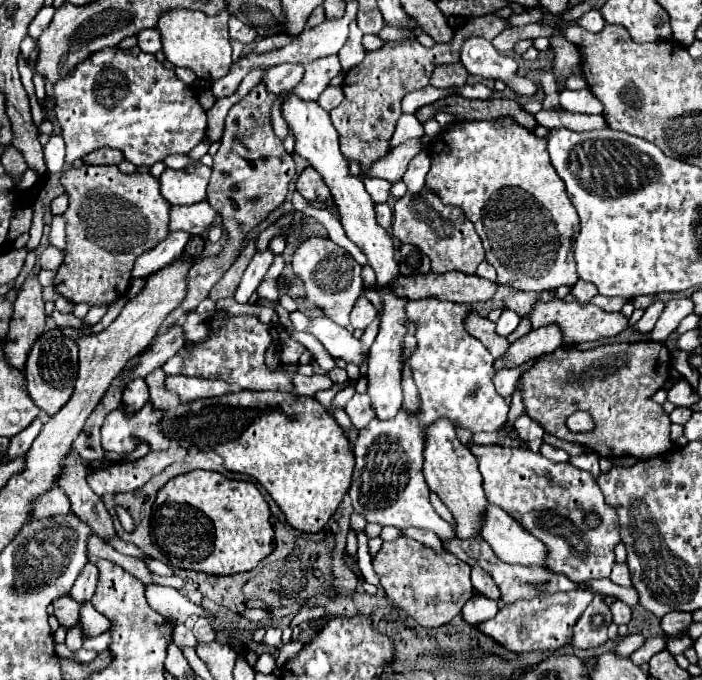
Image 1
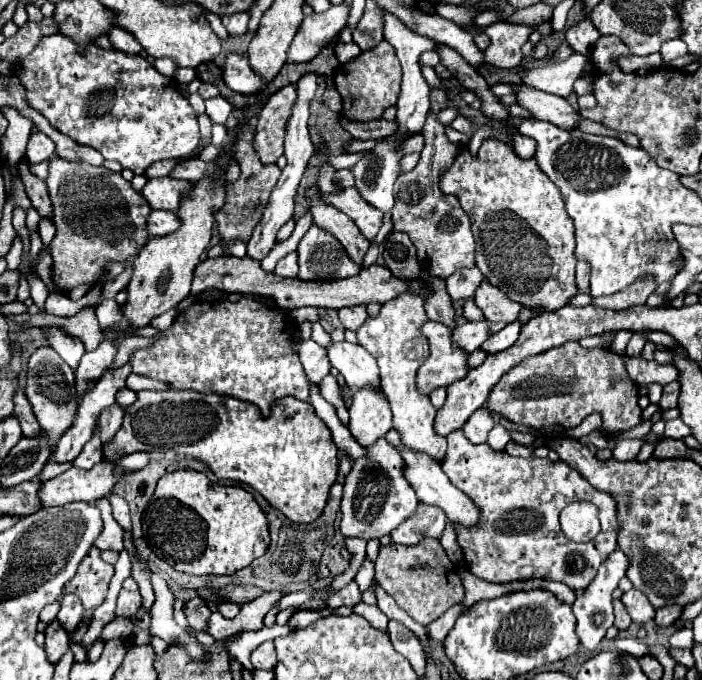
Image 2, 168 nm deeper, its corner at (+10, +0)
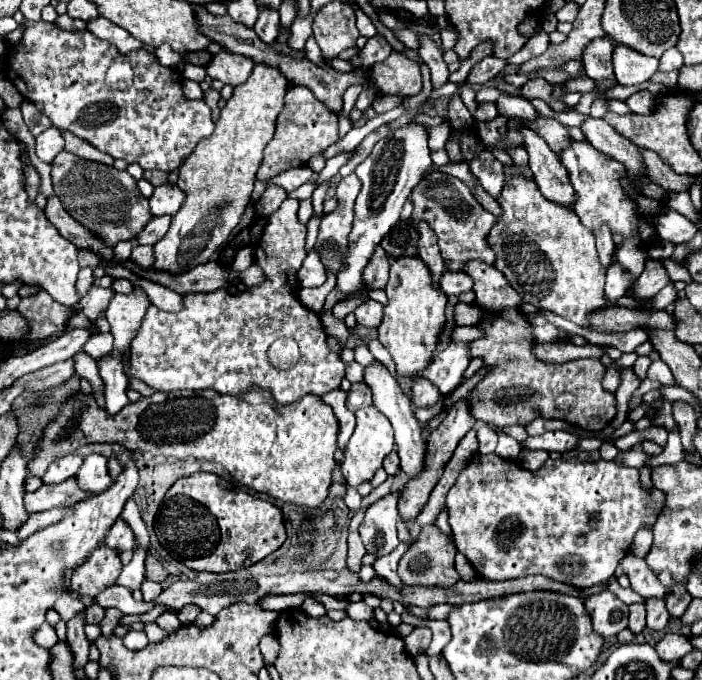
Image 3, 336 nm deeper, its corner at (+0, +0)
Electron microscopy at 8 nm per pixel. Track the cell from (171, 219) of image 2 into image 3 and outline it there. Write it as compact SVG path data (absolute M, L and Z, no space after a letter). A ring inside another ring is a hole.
M170 215L154 217L154 219L146 225L146 229L136 237L136 241L142 243L142 245L154 245L156 241L160 241L160 239L166 235L166 231L168 231L168 227L170 227L170 221L172 221Z

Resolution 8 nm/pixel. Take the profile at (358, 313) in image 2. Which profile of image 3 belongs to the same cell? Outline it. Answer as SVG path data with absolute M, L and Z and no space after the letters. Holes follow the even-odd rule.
M366 299L366 301L354 311L358 325L362 325L362 327L378 327L378 321L382 321L382 309L384 309L384 307L382 307L380 303L376 303L376 301L372 301L372 299Z

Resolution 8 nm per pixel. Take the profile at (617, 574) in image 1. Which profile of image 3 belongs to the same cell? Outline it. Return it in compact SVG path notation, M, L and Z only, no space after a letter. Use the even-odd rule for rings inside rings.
M626 555L616 569L616 577L620 577L620 575L628 575L630 587L638 595L664 597L664 589L658 585L658 579L654 579L654 573L650 573L650 567L646 565L644 559L634 557L634 555Z

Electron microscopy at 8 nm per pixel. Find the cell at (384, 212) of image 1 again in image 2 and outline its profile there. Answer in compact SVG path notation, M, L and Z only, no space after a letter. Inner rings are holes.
M354 187L344 189L344 193L338 193L336 197L324 197L324 201L328 201L328 205L334 205L342 213L346 213L358 225L358 229L368 241L376 237L382 223L382 215L378 209L368 205Z

